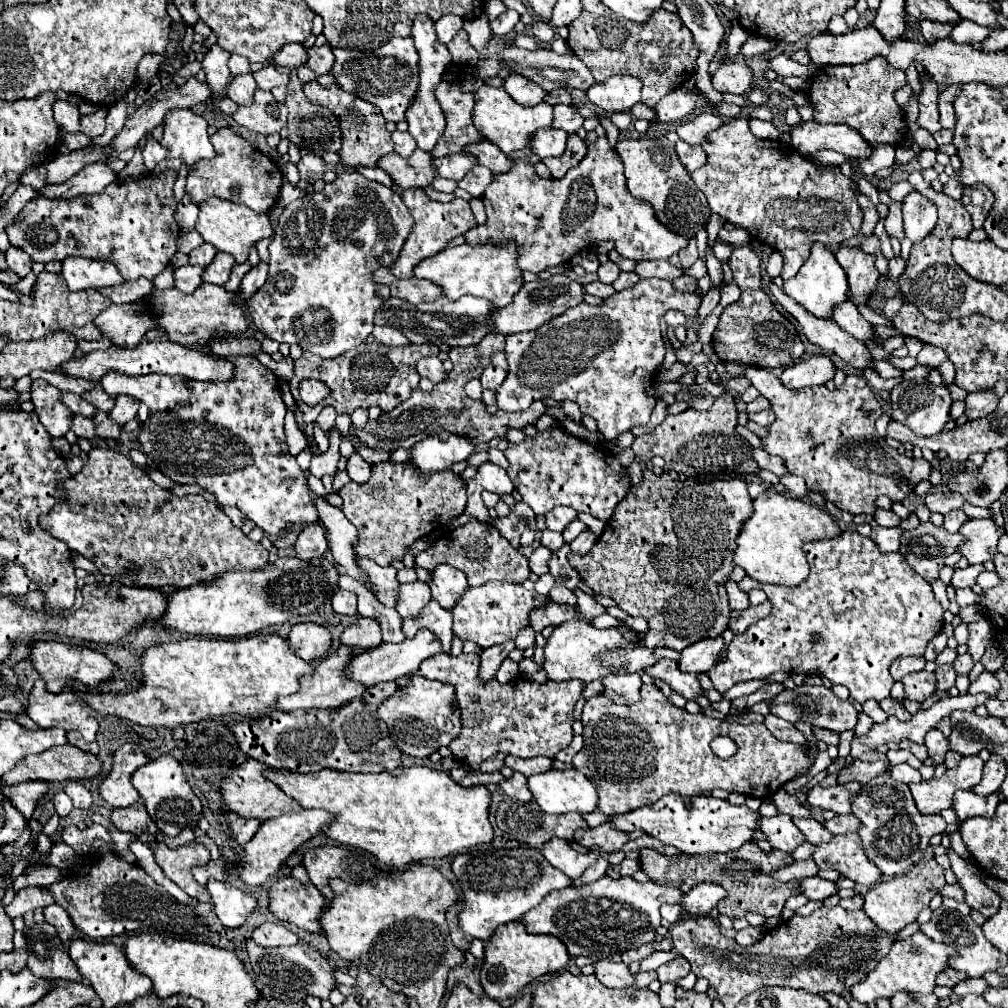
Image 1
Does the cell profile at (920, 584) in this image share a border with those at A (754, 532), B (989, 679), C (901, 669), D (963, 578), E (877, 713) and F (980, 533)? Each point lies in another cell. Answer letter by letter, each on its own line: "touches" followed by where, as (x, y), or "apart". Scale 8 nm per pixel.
A: touches (807, 563)
B: apart
C: touches (901, 657)
D: apart
E: touches (871, 699)
F: apart

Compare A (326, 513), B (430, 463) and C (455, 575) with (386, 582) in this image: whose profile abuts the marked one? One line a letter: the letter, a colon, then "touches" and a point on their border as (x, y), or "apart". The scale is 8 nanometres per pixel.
A: touches (366, 573)
B: apart
C: apart

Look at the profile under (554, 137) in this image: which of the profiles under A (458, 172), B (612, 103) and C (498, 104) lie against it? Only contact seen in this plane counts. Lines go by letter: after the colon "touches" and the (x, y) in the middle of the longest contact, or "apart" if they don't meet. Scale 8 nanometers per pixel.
A: apart
B: apart
C: touches (535, 132)

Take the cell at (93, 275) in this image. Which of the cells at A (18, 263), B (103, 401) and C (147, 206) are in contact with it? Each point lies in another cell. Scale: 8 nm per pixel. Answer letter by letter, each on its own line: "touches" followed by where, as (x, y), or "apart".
A: apart
B: apart
C: touches (99, 259)

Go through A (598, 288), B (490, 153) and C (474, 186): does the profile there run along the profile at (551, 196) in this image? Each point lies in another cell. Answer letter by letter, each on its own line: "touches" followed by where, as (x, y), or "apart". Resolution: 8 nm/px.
A: apart
B: touches (506, 171)
C: touches (487, 186)

